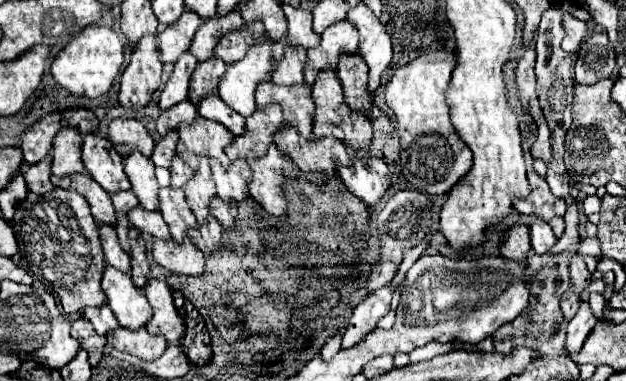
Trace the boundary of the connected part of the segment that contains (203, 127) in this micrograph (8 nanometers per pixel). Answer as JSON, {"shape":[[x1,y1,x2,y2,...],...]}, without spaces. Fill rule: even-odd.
{"shape":[[196,118,192,124,182,124,180,130,180,140,178,140,178,156,190,166,198,168,198,156,208,156,220,160,224,168,230,166,230,160,226,156,226,146,232,142,232,134,220,126,212,124,212,120,202,120]]}

